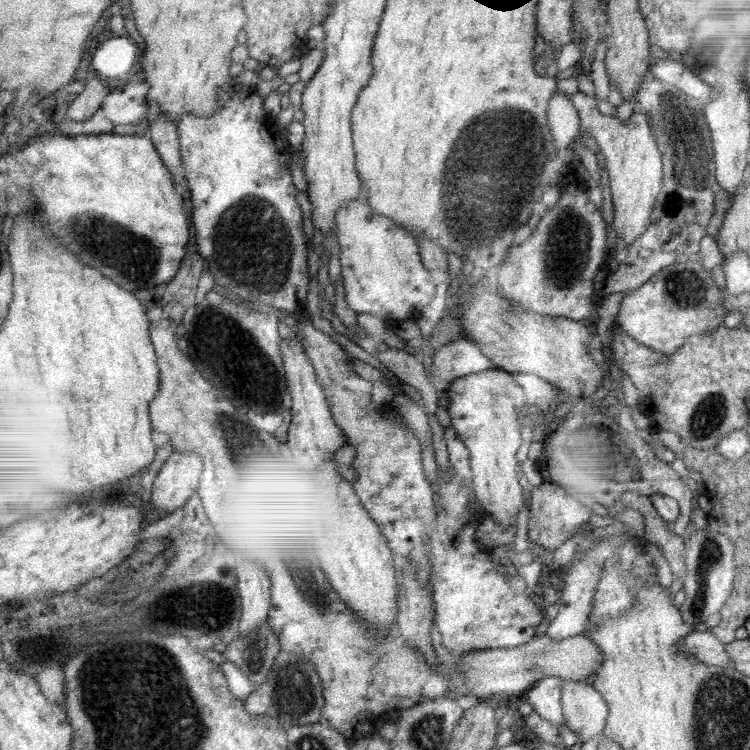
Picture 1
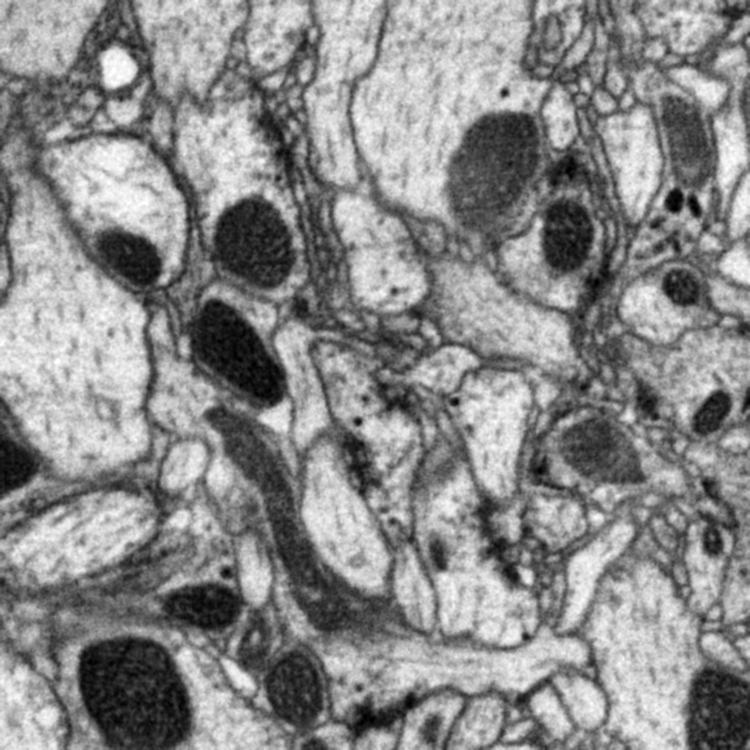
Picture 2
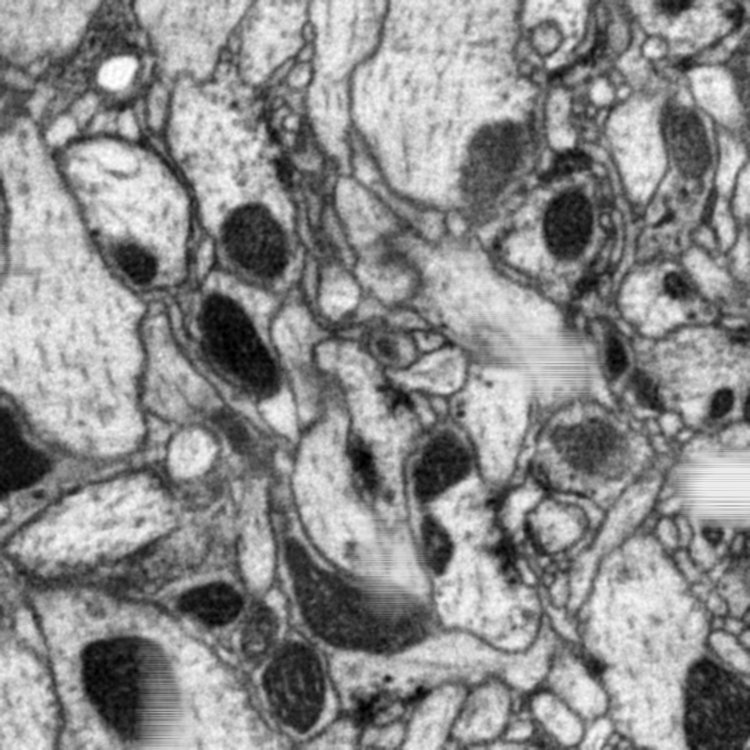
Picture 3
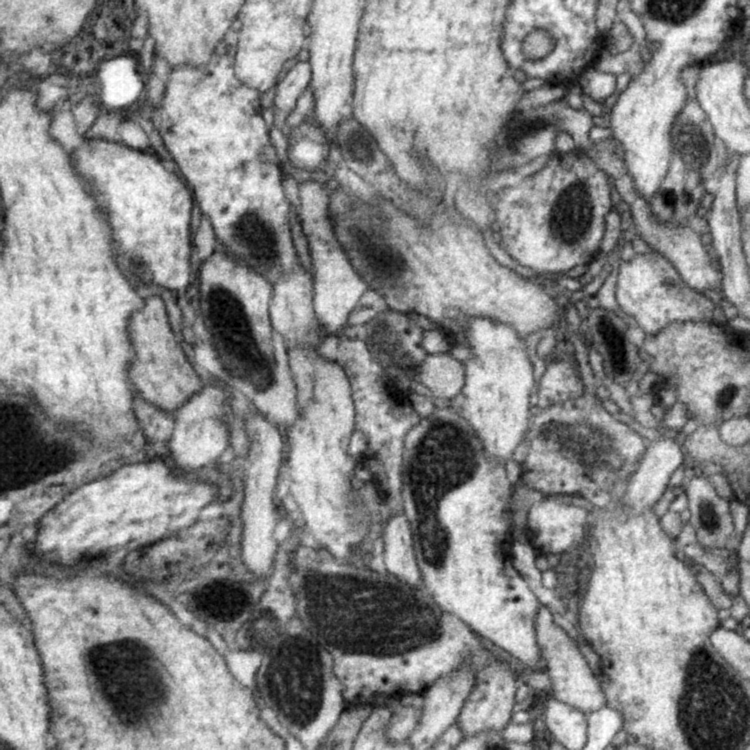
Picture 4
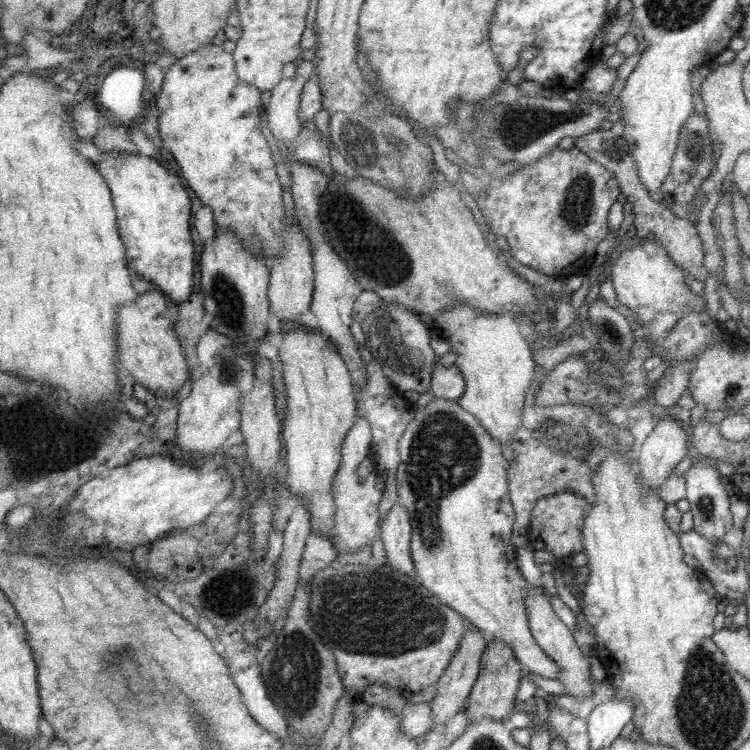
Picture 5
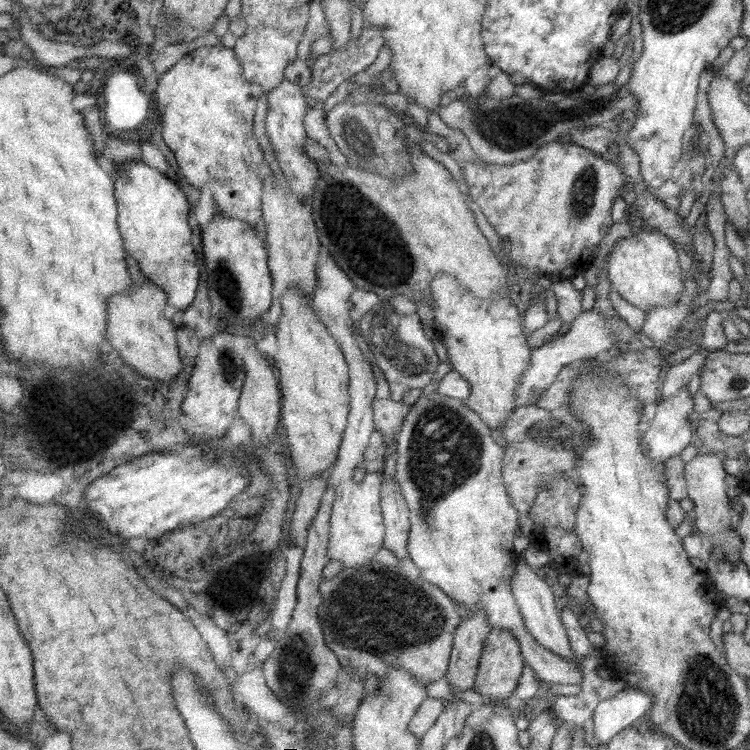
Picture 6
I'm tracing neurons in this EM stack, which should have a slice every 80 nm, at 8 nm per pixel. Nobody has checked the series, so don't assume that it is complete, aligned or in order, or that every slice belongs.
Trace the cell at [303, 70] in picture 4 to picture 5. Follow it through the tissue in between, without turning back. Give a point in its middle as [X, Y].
[284, 111]

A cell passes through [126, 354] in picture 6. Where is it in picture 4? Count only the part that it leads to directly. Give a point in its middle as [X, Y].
[165, 379]

